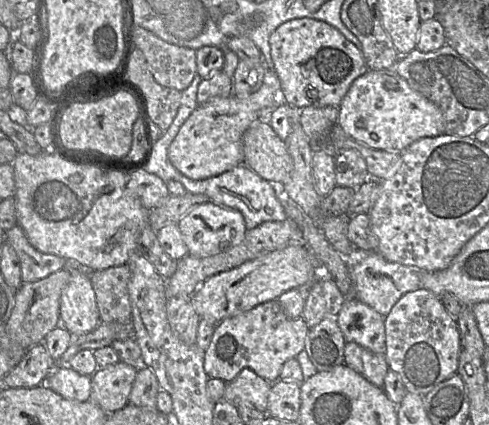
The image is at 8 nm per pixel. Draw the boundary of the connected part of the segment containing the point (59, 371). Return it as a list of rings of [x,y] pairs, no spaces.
[[[68,365],[56,366],[46,385],[66,399],[83,402],[91,398],[92,377],[80,374]]]

